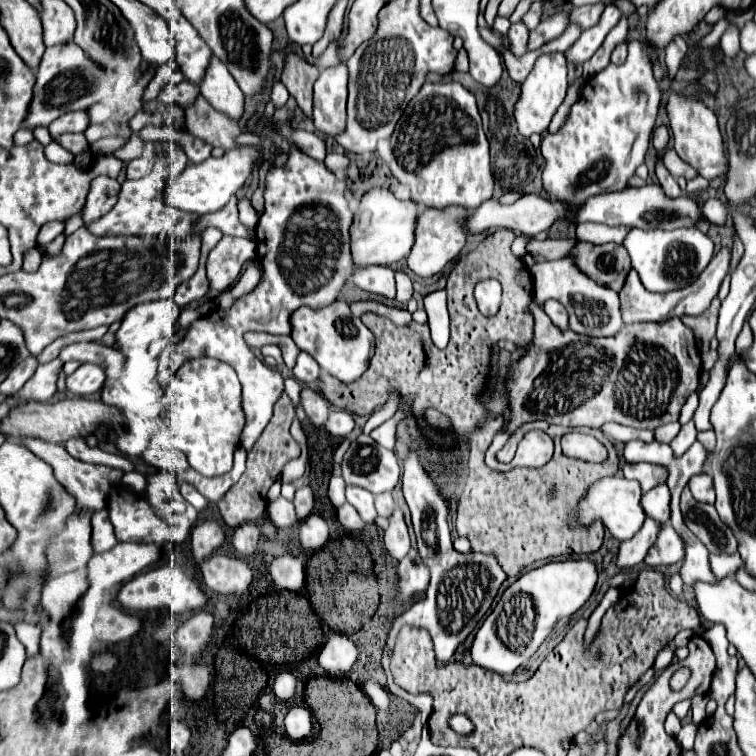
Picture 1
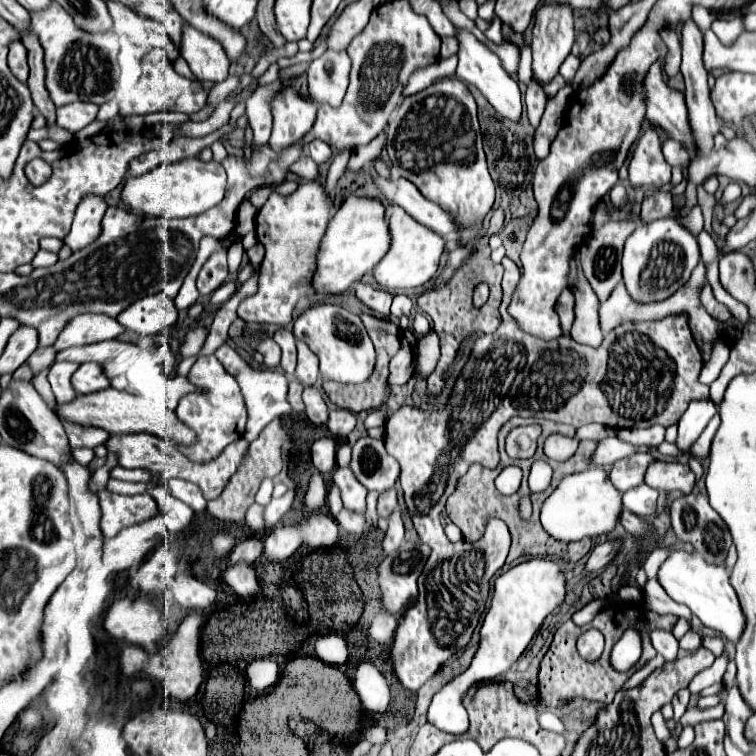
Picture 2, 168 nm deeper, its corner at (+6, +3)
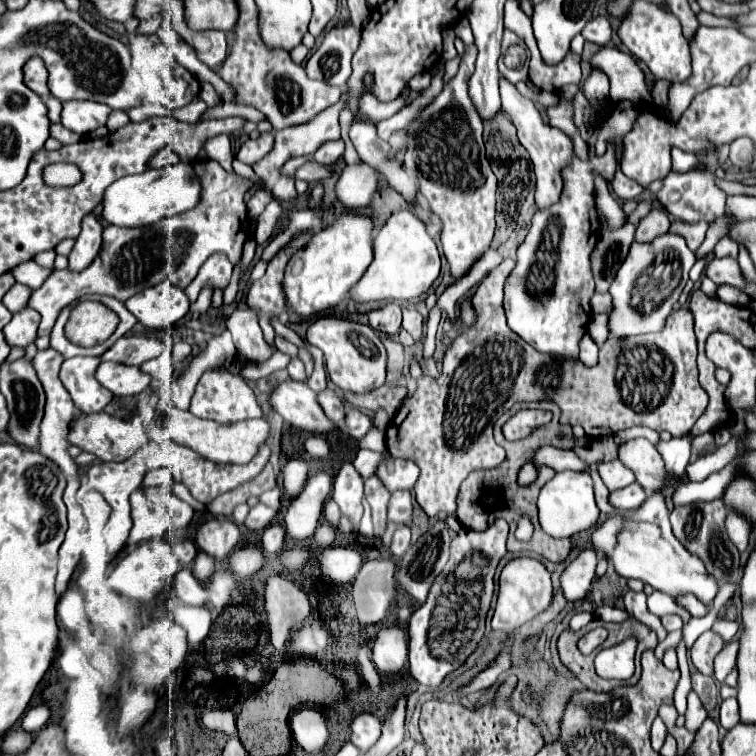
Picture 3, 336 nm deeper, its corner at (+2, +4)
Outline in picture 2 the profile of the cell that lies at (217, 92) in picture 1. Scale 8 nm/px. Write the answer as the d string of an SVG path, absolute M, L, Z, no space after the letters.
M189 23L183 25L181 33L181 57L189 63L193 75L201 81L221 83L227 79L229 57L223 45L211 35L197 31Z

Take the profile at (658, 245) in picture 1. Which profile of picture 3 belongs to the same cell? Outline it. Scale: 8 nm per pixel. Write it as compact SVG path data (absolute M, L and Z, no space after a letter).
M673 232L657 236L653 242L633 242L631 250L619 268L609 292L613 296L613 312L609 316L611 336L635 336L645 332L659 332L673 304L679 300L683 286L689 280L689 270L695 264L695 254L689 250L685 238Z

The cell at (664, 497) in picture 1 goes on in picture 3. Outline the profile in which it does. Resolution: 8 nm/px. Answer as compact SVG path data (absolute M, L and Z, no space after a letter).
M633 482L621 490L611 492L609 502L619 510L635 510L637 506L641 506L641 502L645 502L645 496L647 492L641 486L637 486L637 482Z

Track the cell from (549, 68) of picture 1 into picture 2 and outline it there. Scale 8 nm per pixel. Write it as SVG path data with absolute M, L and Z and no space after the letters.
M545 3L535 11L533 23L533 73L539 81L549 81L559 73L561 63L575 43L575 9L569 3Z

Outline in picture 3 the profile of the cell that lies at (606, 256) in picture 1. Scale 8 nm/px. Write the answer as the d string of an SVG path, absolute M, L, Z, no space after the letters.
M625 222L617 230L605 230L599 236L599 242L591 254L591 268L597 292L609 290L613 278L617 276L617 270L621 268L621 262L629 252L633 238L635 238L635 224L631 222Z

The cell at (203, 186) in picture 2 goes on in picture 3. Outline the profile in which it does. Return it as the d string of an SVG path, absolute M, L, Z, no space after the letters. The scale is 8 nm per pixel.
M179 162L161 170L149 168L145 170L145 174L125 176L113 182L113 186L105 190L101 216L105 222L115 224L115 226L139 228L139 226L155 224L167 216L183 214L185 210L193 210L197 202L201 202L201 182L191 164Z

